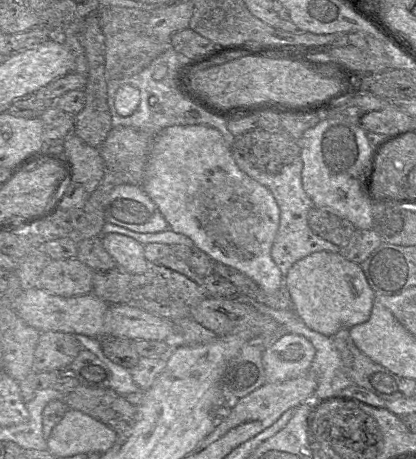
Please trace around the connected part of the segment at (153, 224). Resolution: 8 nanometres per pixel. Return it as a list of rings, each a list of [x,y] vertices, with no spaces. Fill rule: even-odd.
[[[141,185],[115,186],[103,200],[107,223],[138,233],[157,233],[169,228],[165,218]]]

